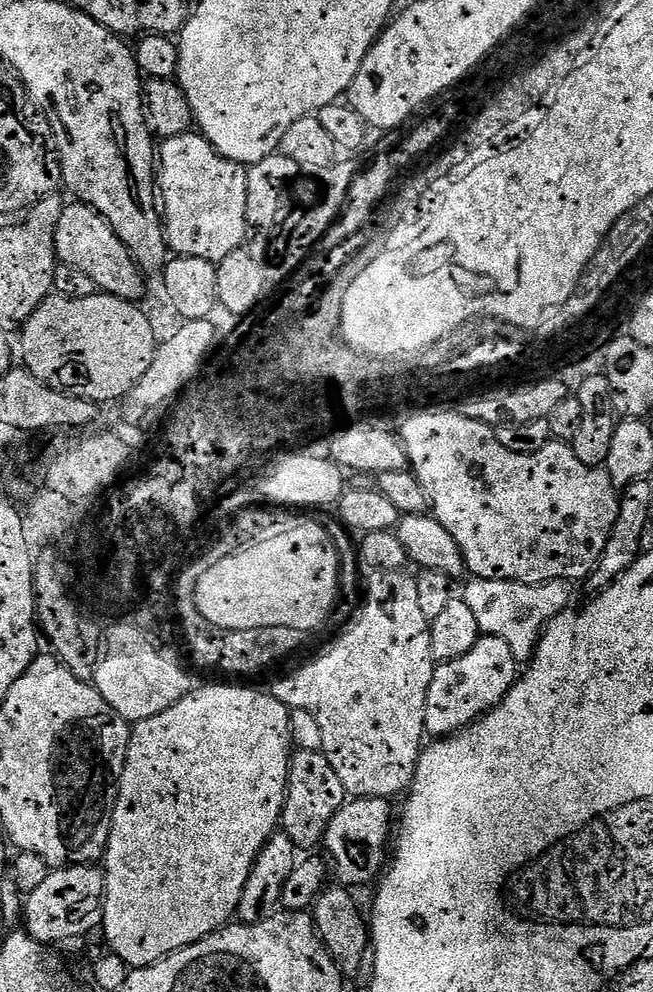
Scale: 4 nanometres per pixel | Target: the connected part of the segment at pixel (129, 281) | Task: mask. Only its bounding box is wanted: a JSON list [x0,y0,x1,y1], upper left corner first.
[56,202,145,302]

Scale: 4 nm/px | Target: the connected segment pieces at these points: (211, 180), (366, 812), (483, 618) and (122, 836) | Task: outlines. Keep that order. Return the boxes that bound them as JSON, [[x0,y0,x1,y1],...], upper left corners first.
[[158,134,250,262],[325,797,392,887],[462,579,568,661],[102,684,294,970]]

